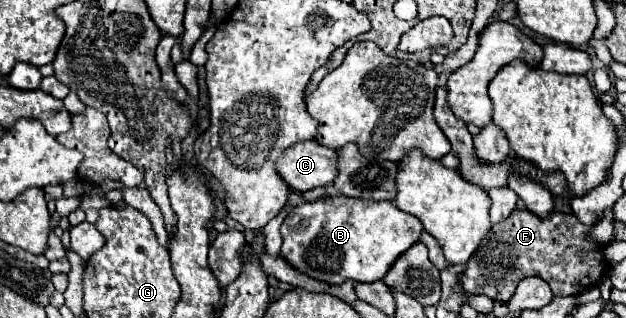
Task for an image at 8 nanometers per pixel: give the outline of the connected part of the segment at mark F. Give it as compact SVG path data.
M513 210L511 216L499 224L493 224L489 234L483 238L479 248L473 252L473 256L467 262L467 268L461 276L461 286L469 294L483 294L497 302L507 302L517 284L527 276L539 276L543 278L555 296L577 296L589 286L595 286L599 276L603 276L609 268L609 264L603 258L605 246L599 248L599 244L591 238L591 226L585 226L577 220L577 216L571 214L557 214L555 210L547 214L545 218L529 212L529 210Z

